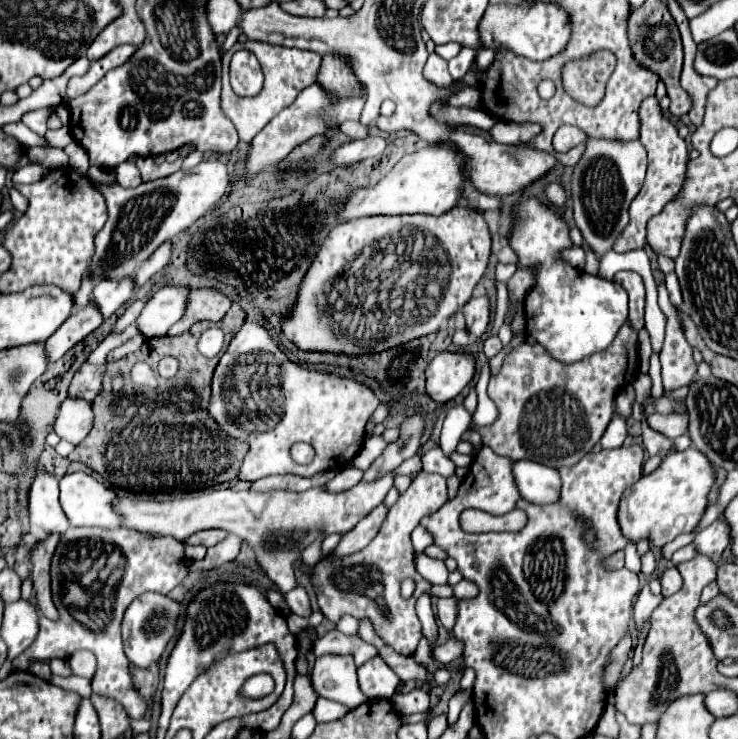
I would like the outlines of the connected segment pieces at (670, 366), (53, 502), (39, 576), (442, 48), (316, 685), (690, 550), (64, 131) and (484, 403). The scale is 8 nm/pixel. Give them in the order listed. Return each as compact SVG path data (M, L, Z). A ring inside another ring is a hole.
M657 283L659 289L659 307L667 315L667 331L665 343L661 349L661 365L663 365L663 391L673 391L683 385L689 385L697 373L693 363L693 347L687 343L679 321L675 317L675 307L669 301L665 283Z
M37 473L29 491L31 531L39 535L63 535L67 517L59 505L59 487L49 473Z
M45 541L43 545L35 547L35 551L31 553L31 559L33 559L31 575L33 575L35 599L37 599L41 613L49 619L57 619L59 613L51 601L51 555L53 555L53 549L51 545L47 547ZM43 549L49 549L49 551L43 551Z
M446 43L443 45L437 45L435 47L435 52L445 60L449 61L450 59L453 59L455 55L459 55L459 49L461 49L459 43Z
M349 655L317 657L311 671L311 685L319 697L343 703L353 709L367 701L357 685L357 667Z
M687 545L687 547L683 547L683 549L679 549L675 555L673 555L673 565L679 565L679 563L683 563L683 561L689 561L691 557L695 557L697 555L697 551L695 551L695 547L693 545Z
M61 127L61 129L57 129L57 131L47 131L45 133L45 139L47 139L47 143L51 143L53 147L67 147L71 141L73 141L73 137L71 137L71 129L69 127Z
M483 365L483 369L481 369L481 377L479 377L477 385L475 385L475 389L477 389L477 397L479 397L479 407L477 407L475 415L472 415L470 425L471 431L475 429L475 427L487 425L487 423L491 421L491 417L492 423L497 419L497 407L495 407L495 403L493 403L493 401L487 397L487 393L485 393L487 383L489 383L489 365Z

